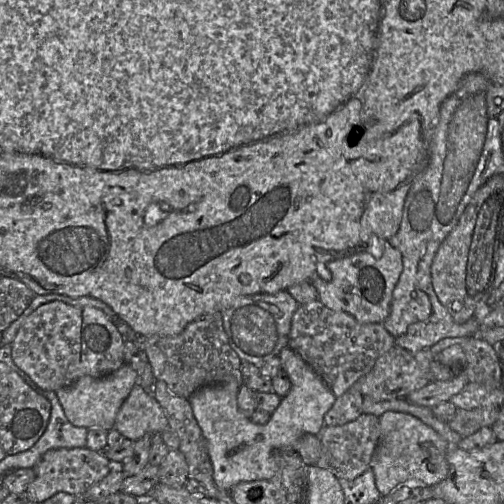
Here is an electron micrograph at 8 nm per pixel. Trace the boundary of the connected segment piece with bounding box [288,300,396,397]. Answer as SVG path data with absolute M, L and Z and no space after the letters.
M319 300L298 306L288 340L288 347L318 373L335 397L341 396L367 374L376 360L395 345L394 337L383 324L360 323L349 313L332 310Z

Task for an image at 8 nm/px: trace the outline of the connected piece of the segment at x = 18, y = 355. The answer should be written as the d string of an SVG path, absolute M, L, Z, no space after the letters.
M54 300L27 317L10 346L15 365L38 387L55 392L82 376L100 378L117 370L125 363L124 343L115 324L100 309Z

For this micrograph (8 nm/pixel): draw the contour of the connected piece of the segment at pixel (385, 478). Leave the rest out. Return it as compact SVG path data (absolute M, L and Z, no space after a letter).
M403 412L383 413L380 416L380 439L371 460L371 470L375 477L377 490L384 497L403 485L414 486L412 481L420 481L429 487L435 486L448 476L447 455L450 450L448 442L418 418Z

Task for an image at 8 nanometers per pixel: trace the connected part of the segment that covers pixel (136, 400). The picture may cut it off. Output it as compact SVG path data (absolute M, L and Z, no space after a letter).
M135 383L116 415L114 428L124 438L136 441L170 429L170 426L153 394Z

